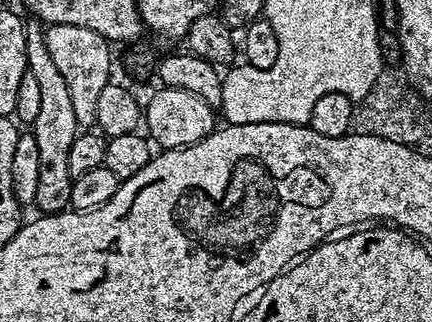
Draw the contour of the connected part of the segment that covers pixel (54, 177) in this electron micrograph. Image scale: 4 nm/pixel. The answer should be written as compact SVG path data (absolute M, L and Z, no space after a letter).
M29 21L25 24L27 37L27 73L35 77L39 85L39 114L31 125L31 133L39 145L39 186L35 189L35 207L38 212L55 215L66 210L71 201L71 185L73 174L69 172L67 157L71 153L71 145L79 134L79 124L75 121L75 109L71 105L71 92L67 89L67 81L63 81L55 61L51 61L51 53L47 53L45 32L42 24Z

